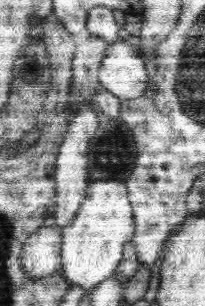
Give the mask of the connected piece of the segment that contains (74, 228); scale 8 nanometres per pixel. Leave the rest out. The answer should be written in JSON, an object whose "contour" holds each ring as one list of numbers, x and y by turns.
{"contour":[[114,179,88,182,80,209,71,224,62,229,60,271,71,284,86,290,113,277,125,246,133,239,135,227,125,182]]}

